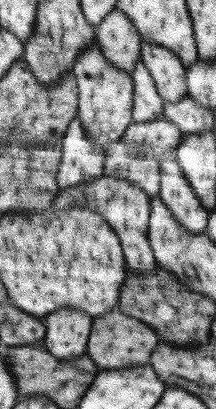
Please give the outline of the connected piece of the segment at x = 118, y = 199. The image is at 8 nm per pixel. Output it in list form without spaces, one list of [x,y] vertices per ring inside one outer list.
[[[100,175],[95,181],[89,183],[78,183],[71,187],[66,187],[58,193],[59,199],[51,207],[63,211],[73,205],[87,205],[105,218],[105,221],[116,231],[119,238],[126,267],[135,277],[141,277],[143,273],[151,271],[157,267],[154,258],[154,250],[149,240],[149,219],[151,214],[151,197],[143,191],[142,187],[132,184],[129,180],[110,176]]]

